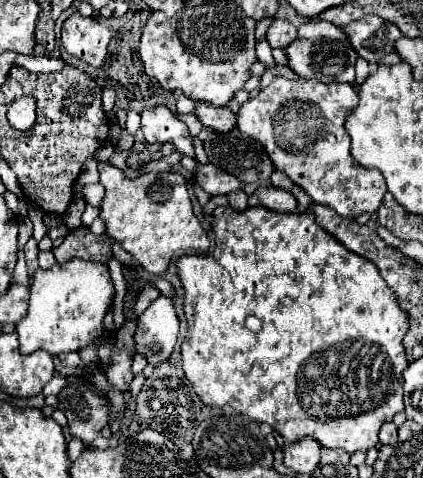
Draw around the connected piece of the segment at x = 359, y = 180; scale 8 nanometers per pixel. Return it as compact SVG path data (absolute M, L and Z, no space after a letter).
M276 76L270 86L262 88L256 98L250 98L238 110L238 128L242 134L258 140L272 164L282 170L294 184L298 184L316 204L326 204L334 208L340 216L356 218L362 212L376 212L382 196L386 192L384 176L378 170L362 168L350 154L350 136L344 128L344 120L348 110L358 104L358 94L352 84L324 84L320 80L288 80L284 76Z

